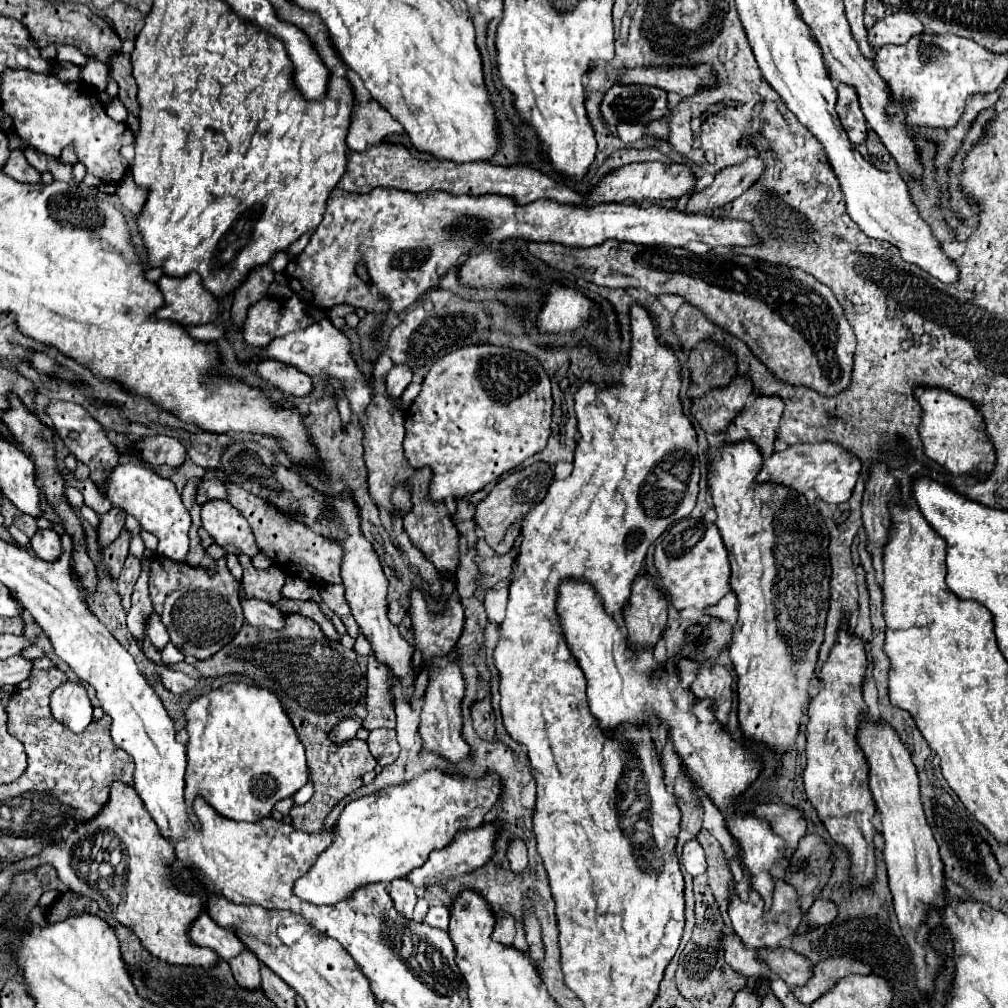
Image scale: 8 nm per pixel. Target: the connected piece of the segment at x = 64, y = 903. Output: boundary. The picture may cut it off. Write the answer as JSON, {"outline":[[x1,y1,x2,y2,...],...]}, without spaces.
{"outline":[[66,891,46,913,46,919,50,923,54,921,62,921,68,915,76,915,76,913,92,913,92,915,100,915,100,909,96,907,94,901,90,901,88,897,80,897,72,891]]}

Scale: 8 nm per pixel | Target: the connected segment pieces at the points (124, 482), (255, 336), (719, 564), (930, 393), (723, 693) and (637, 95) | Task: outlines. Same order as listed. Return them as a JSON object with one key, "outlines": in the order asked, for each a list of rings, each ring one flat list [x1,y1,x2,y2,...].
{"outlines":[[[122,463,112,469,112,475,108,475,106,483,102,485,104,497,110,499,114,507,124,509,128,515,132,515,142,529,150,531,158,537,158,555,170,557,178,563,186,561,188,553,188,529,192,525,188,509,182,505,182,499,170,479,160,477,154,469,148,469,144,465,136,463]],[[292,295,290,299,264,297,262,301,250,307,242,335,248,345,262,349,272,339,282,337,296,329,304,329,312,323,314,319,306,315,300,297,296,295]],[[684,519,668,529,656,543,654,567,660,573,660,587,668,593,670,603,678,611,686,607,712,607,730,591,730,563,726,547,716,525,704,523,704,519]],[[916,389,916,399,922,405,922,425,920,435,924,443,924,453,944,465,954,475,964,475,974,469,980,469,980,473,988,473,996,461,994,449,990,441,984,437,984,421,974,409,972,403,966,399,960,399,944,389]],[[722,667,700,669,696,681,690,685,696,699,710,699,716,719,726,725,732,707,732,677]],[[616,83,602,99,602,119,606,125,652,123,668,115,666,91,648,85]]]}

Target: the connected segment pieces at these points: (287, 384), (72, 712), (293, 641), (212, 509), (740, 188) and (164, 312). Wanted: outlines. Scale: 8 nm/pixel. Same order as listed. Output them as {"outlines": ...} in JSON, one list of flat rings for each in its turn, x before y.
{"outlines":[[[264,359,258,363,258,375,262,381,286,395,292,397,304,397,312,391,312,379,292,365,274,361,274,359]],[[66,681,52,693,50,709,54,719,64,723,74,733,84,731,92,721,92,703,86,689,72,681]],[[290,613,282,631,244,625,236,639,232,639,208,661,196,661,194,665,178,663,172,665,172,669,184,671,190,677,246,673,258,687,270,689,280,699,282,707,292,719,294,729,298,731,298,737,306,745,306,757,310,767,308,777,314,785,312,799,304,805,294,805,290,811,292,827,296,829,304,829,306,833,320,831,332,807,346,795,358,791,362,787,362,775,376,767,376,759,368,751,366,741,354,737,348,743,338,745,330,739,334,725,350,717,352,709,362,697,362,669,356,663,356,651,346,649,342,643,326,639,320,625,304,615]],[[208,501,202,505,202,527,226,553,250,557,258,553,248,521,228,501]],[[748,159,742,165,726,167,722,169,710,187,704,191,696,191,688,205,686,213,714,213,714,209,720,209,740,197,762,173,762,161,760,159]],[[190,273,186,277,160,277,158,287,164,295,164,307,154,317,168,319,180,325,212,323,220,315,218,301,202,287,200,275]]]}

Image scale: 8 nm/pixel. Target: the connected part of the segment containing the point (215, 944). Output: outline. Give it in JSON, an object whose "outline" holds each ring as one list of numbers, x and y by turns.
{"outline":[[200,913,200,917,190,929,190,937,196,945,210,947,212,951,216,951,218,957,224,961,230,961,232,957,236,957,236,953,242,953,246,949,240,937,236,937,236,929,224,929,216,925,208,917,208,913]]}

